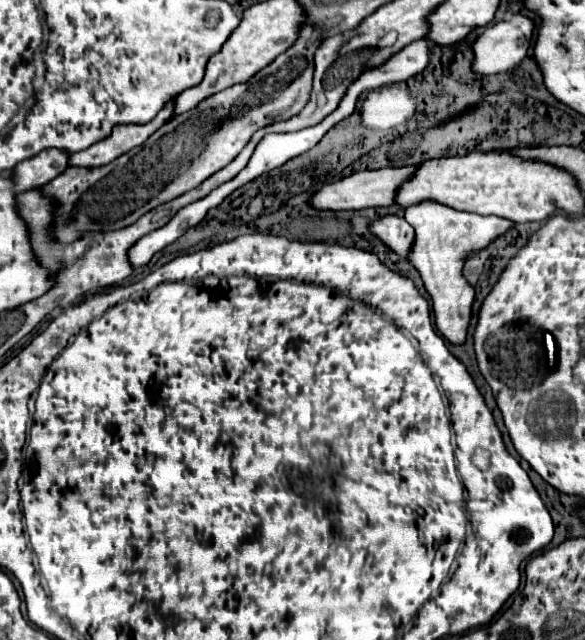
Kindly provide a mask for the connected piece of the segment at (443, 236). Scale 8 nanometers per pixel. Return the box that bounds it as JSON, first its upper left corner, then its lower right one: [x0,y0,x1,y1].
[405,202,513,344]

